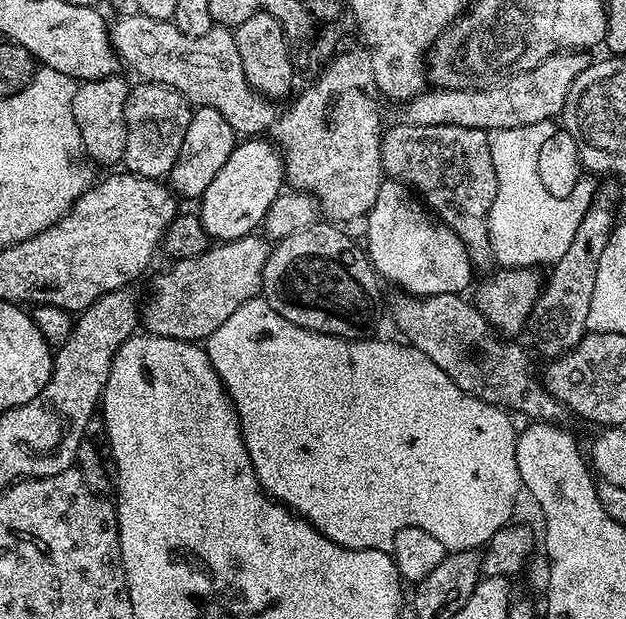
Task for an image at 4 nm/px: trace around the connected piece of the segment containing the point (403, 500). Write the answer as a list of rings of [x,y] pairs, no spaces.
[[[256,298],[245,302],[241,306],[237,306],[237,310],[233,310],[233,314],[229,314],[229,318],[225,318],[225,322],[221,322],[221,326],[217,326],[217,330],[213,330],[213,334],[207,337],[205,347],[209,362],[213,366],[213,370],[217,370],[217,374],[223,383],[223,388],[227,391],[227,395],[230,396],[231,404],[235,407],[235,413],[239,416],[239,428],[243,431],[243,445],[251,459],[255,477],[258,478],[259,485],[263,487],[263,491],[271,499],[279,501],[284,508],[290,508],[295,515],[308,520],[318,532],[325,534],[327,538],[337,542],[342,548],[372,548],[382,552],[391,552],[393,550],[393,538],[397,534],[397,530],[402,528],[420,528],[429,534],[433,534],[433,538],[437,538],[437,542],[441,542],[441,546],[447,552],[468,552],[480,549],[489,542],[489,538],[493,538],[493,534],[497,534],[497,530],[501,530],[509,523],[512,519],[511,511],[515,508],[515,499],[518,498],[519,492],[521,496],[521,481],[519,479],[519,471],[517,470],[517,427],[515,428],[514,422],[510,420],[512,417],[504,409],[498,408],[496,404],[487,404],[484,400],[479,400],[475,396],[470,396],[465,390],[461,390],[461,386],[457,386],[453,382],[453,378],[449,378],[449,374],[445,374],[445,370],[441,370],[441,366],[437,366],[429,358],[425,358],[425,354],[421,354],[421,350],[410,347],[403,342],[394,344],[391,340],[375,339],[346,340],[340,336],[330,336],[329,334],[321,334],[313,330],[299,328],[293,322],[281,318],[281,314],[277,314],[277,310],[273,310],[273,306],[269,306],[267,300]]]

